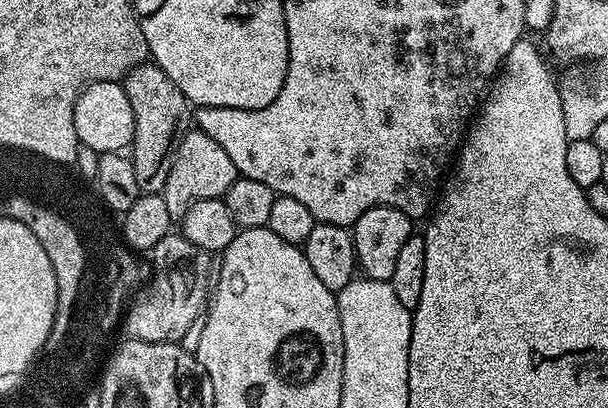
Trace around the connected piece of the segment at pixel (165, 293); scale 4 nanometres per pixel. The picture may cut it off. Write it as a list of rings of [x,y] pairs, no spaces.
[[[172,233],[157,241],[149,259],[149,278],[142,290],[130,300],[121,320],[122,330],[127,330],[125,335],[128,339],[179,343],[208,302],[209,284],[213,279],[212,256],[205,249],[194,247],[181,233]]]

